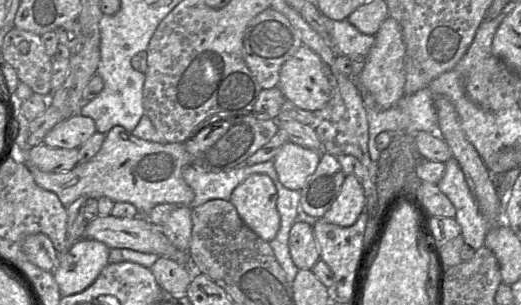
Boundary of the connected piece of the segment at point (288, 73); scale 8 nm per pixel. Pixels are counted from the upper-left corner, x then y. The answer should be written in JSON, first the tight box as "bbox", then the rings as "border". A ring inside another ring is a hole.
{"bbox":[277,45,332,112],"border":[[[305,45],[284,62],[277,87],[286,100],[311,112],[325,107],[332,97],[320,57]]]}

